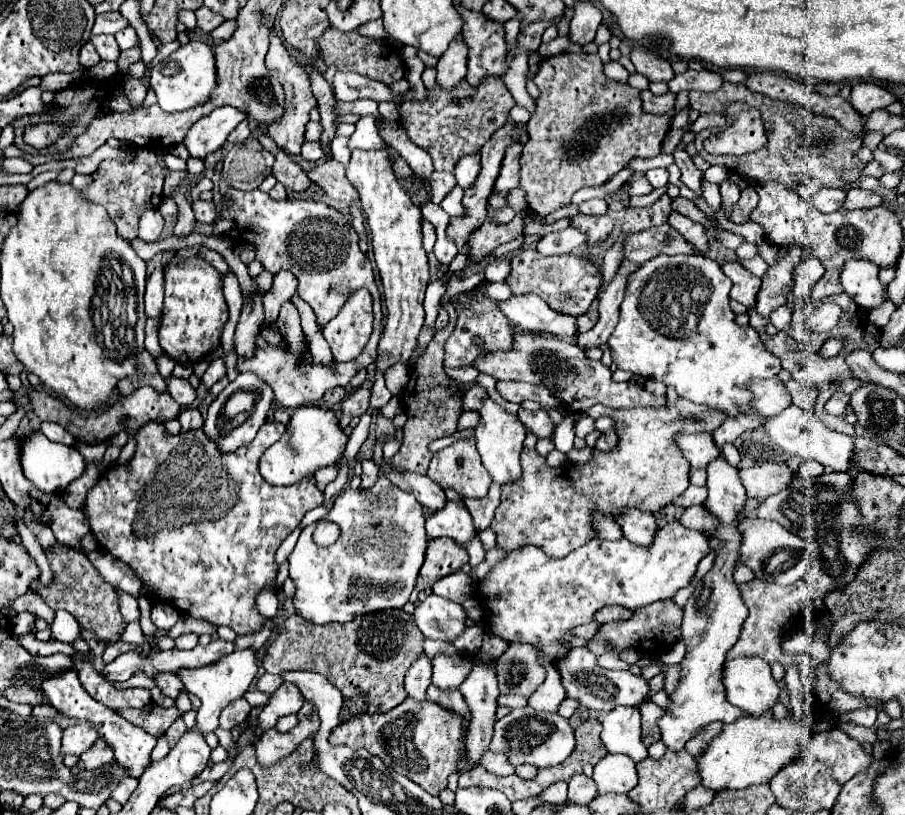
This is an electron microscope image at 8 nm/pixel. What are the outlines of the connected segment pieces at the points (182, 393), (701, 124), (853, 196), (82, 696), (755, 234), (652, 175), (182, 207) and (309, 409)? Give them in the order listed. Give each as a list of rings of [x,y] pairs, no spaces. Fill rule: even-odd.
[[[170,376],[170,378],[166,378],[166,384],[168,384],[168,392],[180,406],[190,406],[196,400],[196,390],[190,386],[190,382],[186,378]]]
[[[700,114],[692,124],[690,124],[690,132],[698,134],[704,128],[712,128],[712,126],[724,126],[724,118],[720,114]]]
[[[850,188],[844,208],[854,210],[854,208],[874,208],[884,202],[884,196],[874,192],[874,190],[862,190],[862,188]]]
[[[68,668],[68,670],[60,672],[60,674],[54,674],[54,676],[46,678],[40,688],[46,692],[50,704],[52,704],[58,712],[62,712],[64,716],[70,716],[70,718],[76,718],[76,720],[94,724],[94,728],[98,730],[98,734],[114,748],[118,764],[126,770],[126,774],[128,774],[130,778],[140,778],[140,776],[144,774],[144,770],[146,770],[146,768],[150,766],[150,762],[152,762],[152,760],[150,760],[150,752],[152,752],[152,748],[156,746],[156,736],[148,734],[148,732],[142,730],[140,726],[130,724],[128,720],[124,720],[122,716],[118,716],[112,708],[106,708],[104,704],[96,702],[96,700],[82,688],[82,684],[78,682],[78,674],[76,674],[74,668]]]
[[[721,208],[716,212],[715,216],[721,228],[742,236],[746,242],[759,244],[764,241],[764,230],[759,224],[752,221],[744,224],[734,224],[724,216]]]
[[[648,170],[646,172],[646,180],[650,182],[652,188],[660,188],[660,186],[666,186],[668,184],[668,172],[666,170]]]
[[[179,190],[173,191],[170,197],[177,204],[179,211],[178,220],[174,228],[174,235],[187,236],[194,231],[197,223],[194,213],[192,212],[191,204]]]
[[[306,404],[298,408],[286,428],[286,436],[272,444],[260,458],[260,474],[270,484],[294,484],[304,476],[312,476],[322,466],[334,466],[344,454],[348,436],[340,428],[334,412],[324,404]]]

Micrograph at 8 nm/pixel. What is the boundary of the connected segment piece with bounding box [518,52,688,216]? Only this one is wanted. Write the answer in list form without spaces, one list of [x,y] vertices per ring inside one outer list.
[[[558,54],[543,60],[534,76],[534,84],[540,90],[536,98],[536,112],[528,122],[530,140],[524,144],[520,158],[520,184],[524,190],[528,208],[538,216],[548,216],[560,206],[568,204],[572,194],[586,186],[602,186],[622,168],[628,166],[632,158],[654,158],[660,154],[662,140],[670,130],[672,118],[688,106],[688,91],[676,94],[674,108],[666,114],[646,114],[642,110],[640,92],[628,84],[620,84],[602,74],[602,60],[598,54]]]

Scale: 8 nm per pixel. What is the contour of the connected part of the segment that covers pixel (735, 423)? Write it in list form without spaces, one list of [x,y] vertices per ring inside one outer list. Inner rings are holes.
[[[740,414],[740,416],[728,418],[718,430],[712,432],[712,436],[714,436],[714,442],[718,444],[718,448],[722,448],[722,444],[734,442],[740,434],[754,430],[758,426],[762,426],[762,418],[758,418],[754,414]]]

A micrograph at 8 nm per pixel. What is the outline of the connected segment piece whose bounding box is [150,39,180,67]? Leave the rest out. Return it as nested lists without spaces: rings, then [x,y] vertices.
[[[176,39],[170,43],[164,44],[161,48],[158,48],[156,57],[151,61],[150,66],[155,66],[156,64],[162,62],[162,60],[168,58],[172,52],[180,47],[179,41]]]

